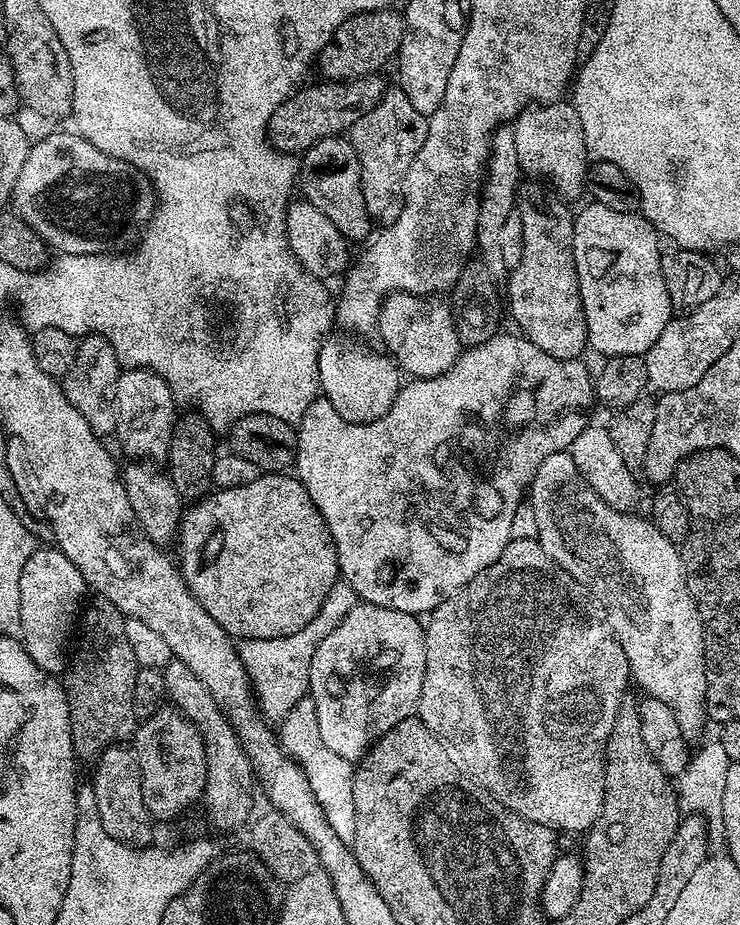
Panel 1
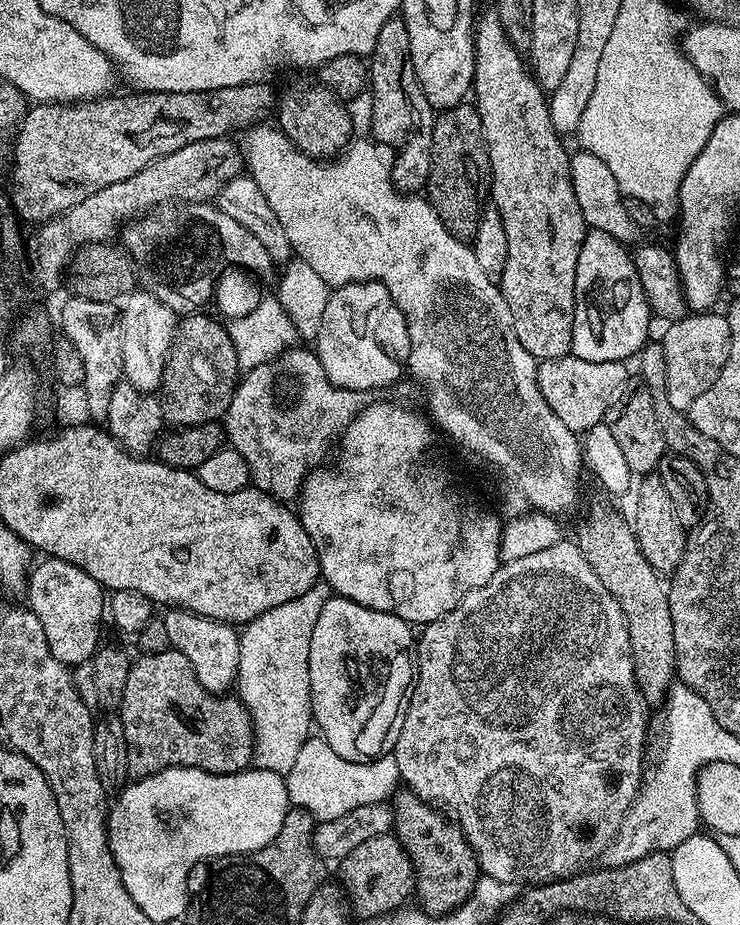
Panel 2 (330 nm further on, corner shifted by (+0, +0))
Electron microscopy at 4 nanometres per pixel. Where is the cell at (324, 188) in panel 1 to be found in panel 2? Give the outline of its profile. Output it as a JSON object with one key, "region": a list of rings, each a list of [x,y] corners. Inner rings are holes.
{"region":[[[323,83],[300,84],[293,92],[280,92],[278,96],[279,131],[302,154],[321,162],[331,161],[348,147],[352,136],[352,116],[343,108],[341,97]]]}

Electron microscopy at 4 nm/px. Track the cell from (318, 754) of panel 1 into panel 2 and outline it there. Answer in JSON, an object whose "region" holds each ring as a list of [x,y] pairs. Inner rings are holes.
{"region":[[[309,738],[302,750],[298,750],[298,759],[286,774],[289,801],[310,813],[317,821],[333,820],[358,806],[387,801],[397,791],[399,780],[400,770],[395,759],[377,758],[367,762],[347,760],[342,758],[342,754],[334,754],[323,738]]]}

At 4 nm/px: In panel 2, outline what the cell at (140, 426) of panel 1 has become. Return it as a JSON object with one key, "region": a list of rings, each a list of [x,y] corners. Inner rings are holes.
{"region":[[[142,291],[134,292],[130,296],[127,311],[119,309],[118,327],[122,338],[124,380],[133,384],[139,392],[152,394],[159,389],[177,323],[176,309],[170,305],[164,305],[156,297],[148,299]]]}

